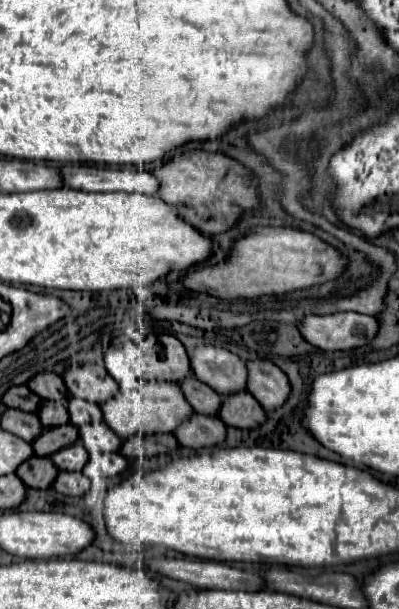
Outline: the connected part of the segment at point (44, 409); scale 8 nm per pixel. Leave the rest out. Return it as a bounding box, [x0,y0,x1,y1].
[39,401,69,427]

